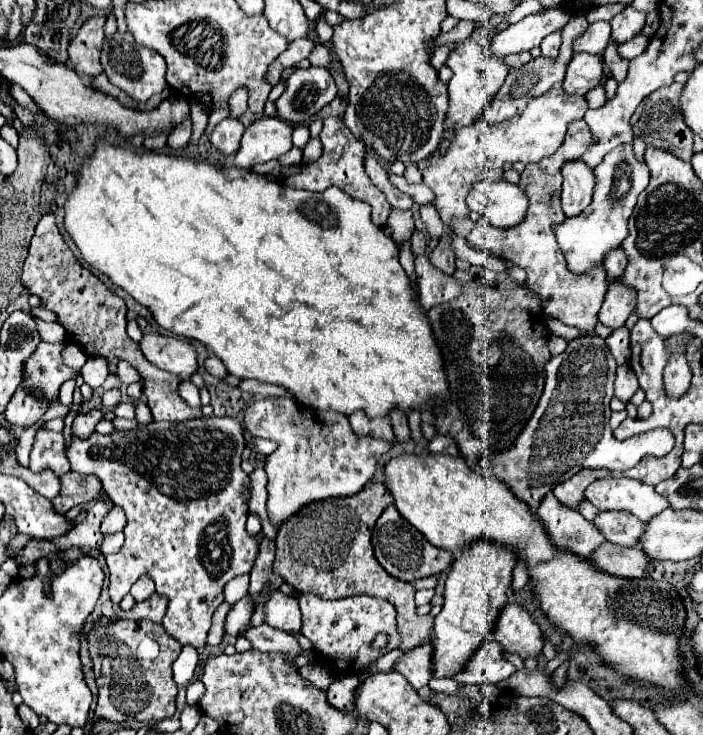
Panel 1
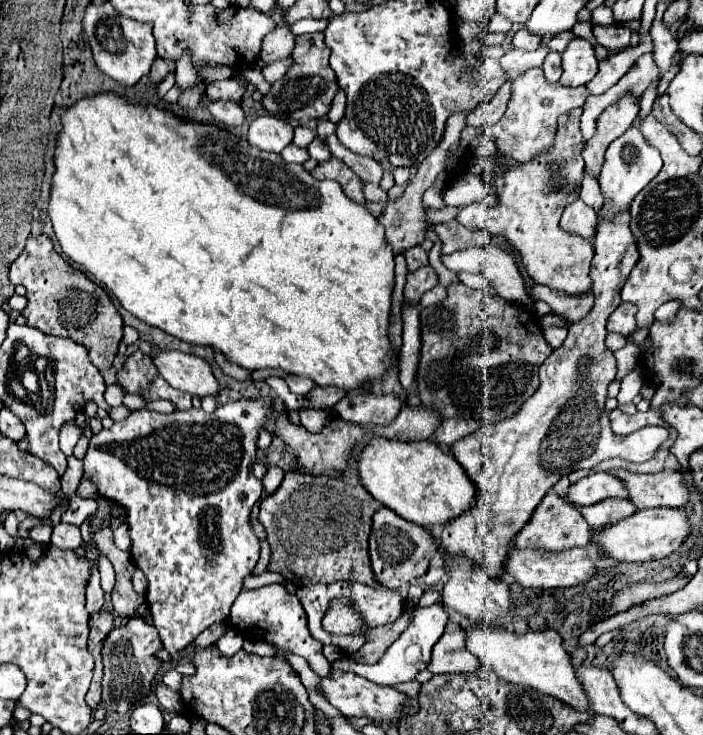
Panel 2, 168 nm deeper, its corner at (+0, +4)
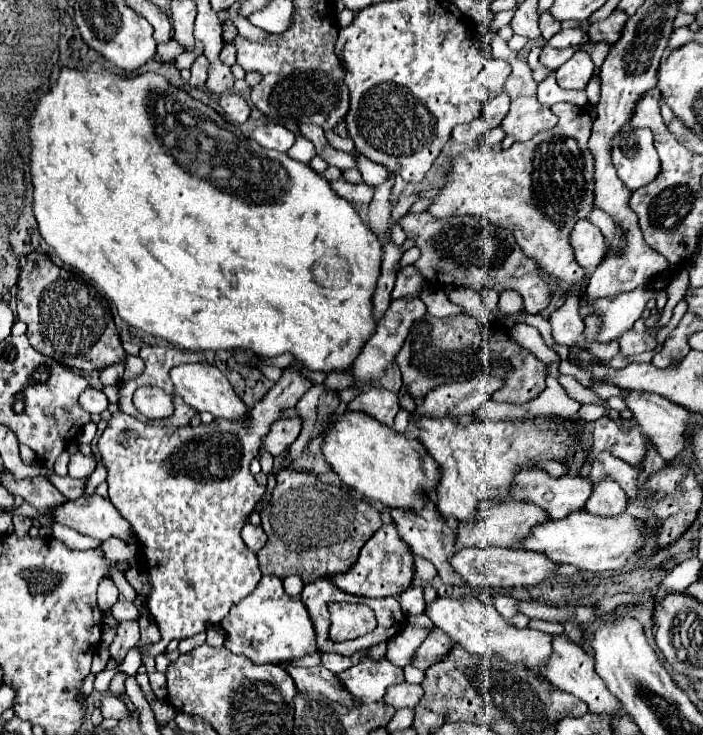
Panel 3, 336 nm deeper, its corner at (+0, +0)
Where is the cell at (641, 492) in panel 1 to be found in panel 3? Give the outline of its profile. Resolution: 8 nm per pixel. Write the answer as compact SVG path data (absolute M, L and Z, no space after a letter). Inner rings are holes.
M526 467L522 471L516 473L514 481L512 481L512 495L518 501L532 501L536 505L540 505L542 509L546 509L550 513L552 519L564 519L574 511L582 511L586 501L592 495L592 481L590 479L582 479L582 477L550 477L544 469L540 467Z

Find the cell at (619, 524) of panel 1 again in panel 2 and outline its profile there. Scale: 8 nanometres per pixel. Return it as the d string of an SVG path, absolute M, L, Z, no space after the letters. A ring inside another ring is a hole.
M608 497L600 503L580 509L582 517L588 521L588 525L592 529L600 529L602 525L606 527L608 523L616 523L616 521L632 515L634 511L636 511L636 507L632 505L632 501L622 499L622 497Z

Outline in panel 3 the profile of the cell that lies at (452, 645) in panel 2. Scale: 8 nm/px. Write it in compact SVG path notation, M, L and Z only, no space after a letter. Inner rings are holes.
M436 629L416 649L412 665L418 667L418 669L422 669L422 671L426 671L428 667L432 667L432 663L440 663L440 659L444 659L444 655L448 655L448 651L452 651L452 647L454 647L452 639L448 635L444 635L444 631Z

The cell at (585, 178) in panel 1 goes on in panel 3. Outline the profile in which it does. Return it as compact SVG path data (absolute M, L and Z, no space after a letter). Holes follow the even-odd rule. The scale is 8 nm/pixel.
M580 219L570 235L570 243L576 255L576 261L586 269L592 271L606 253L606 239L604 235L588 223L588 219Z

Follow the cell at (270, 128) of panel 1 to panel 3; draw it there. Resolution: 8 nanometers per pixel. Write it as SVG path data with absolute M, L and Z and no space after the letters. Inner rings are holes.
M268 123L268 125L260 125L252 131L252 139L262 145L264 149L276 149L276 151L282 151L286 153L292 145L294 145L294 133L288 131L286 127L282 125L274 125L274 123Z

